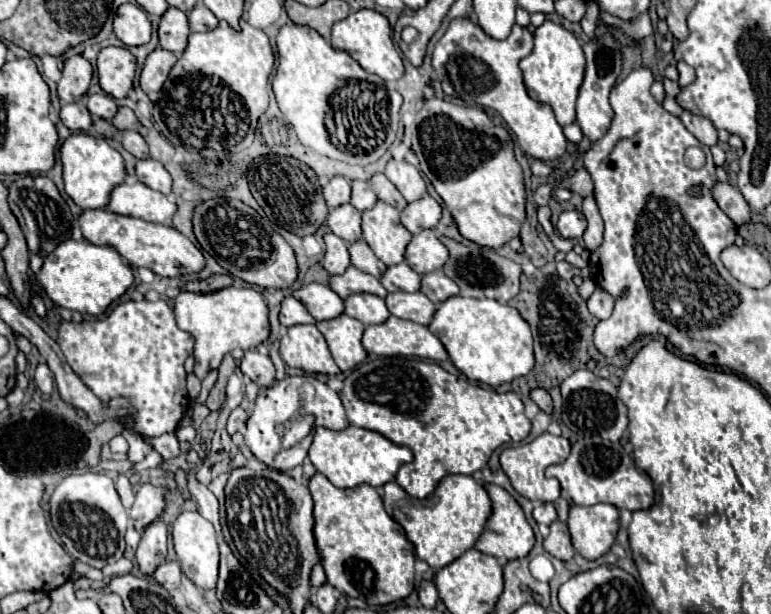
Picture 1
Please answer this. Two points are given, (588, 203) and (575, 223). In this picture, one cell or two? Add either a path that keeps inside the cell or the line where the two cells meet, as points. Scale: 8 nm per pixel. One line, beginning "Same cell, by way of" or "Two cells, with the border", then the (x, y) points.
Two cells, with the border (580, 241), (583, 237), (583, 234), (585, 233), (585, 230), (587, 229), (587, 219), (585, 218), (585, 215), (582, 212)

